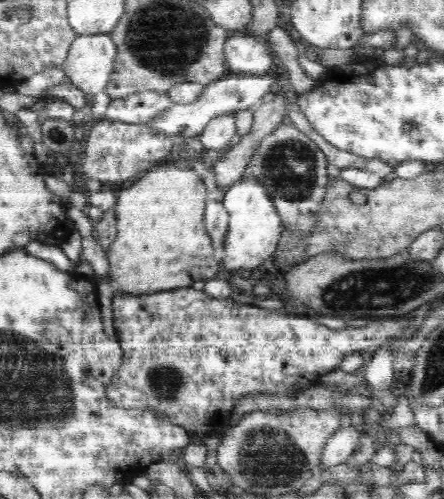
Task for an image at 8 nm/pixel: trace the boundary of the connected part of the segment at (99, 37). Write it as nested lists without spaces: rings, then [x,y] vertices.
[[[107,33],[78,34],[62,69],[71,83],[85,93],[104,92],[117,57],[117,46]]]

